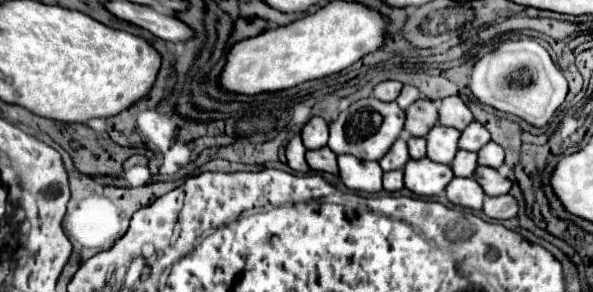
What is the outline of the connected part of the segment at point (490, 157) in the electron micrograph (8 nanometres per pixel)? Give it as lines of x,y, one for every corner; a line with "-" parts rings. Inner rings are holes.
489,142
479,152
479,164
483,164
483,166
499,168
503,162
505,162
505,150
499,144
495,144
495,142

